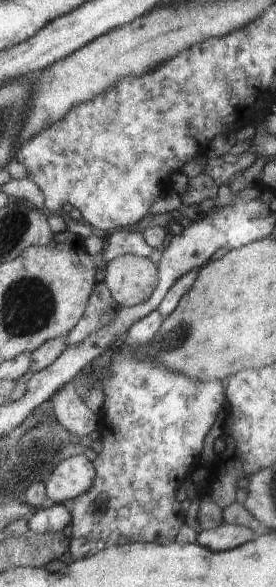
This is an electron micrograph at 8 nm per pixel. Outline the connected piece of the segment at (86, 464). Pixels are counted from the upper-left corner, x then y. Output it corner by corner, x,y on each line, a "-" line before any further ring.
84,454
74,455
64,460
52,473
48,482
48,496
51,503
76,500
87,494
96,484
99,470
96,462

